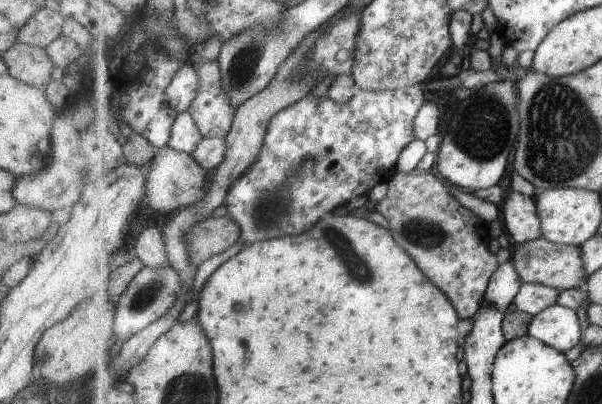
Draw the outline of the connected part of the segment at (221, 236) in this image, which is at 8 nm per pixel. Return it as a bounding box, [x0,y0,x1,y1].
[186,212,242,267]

